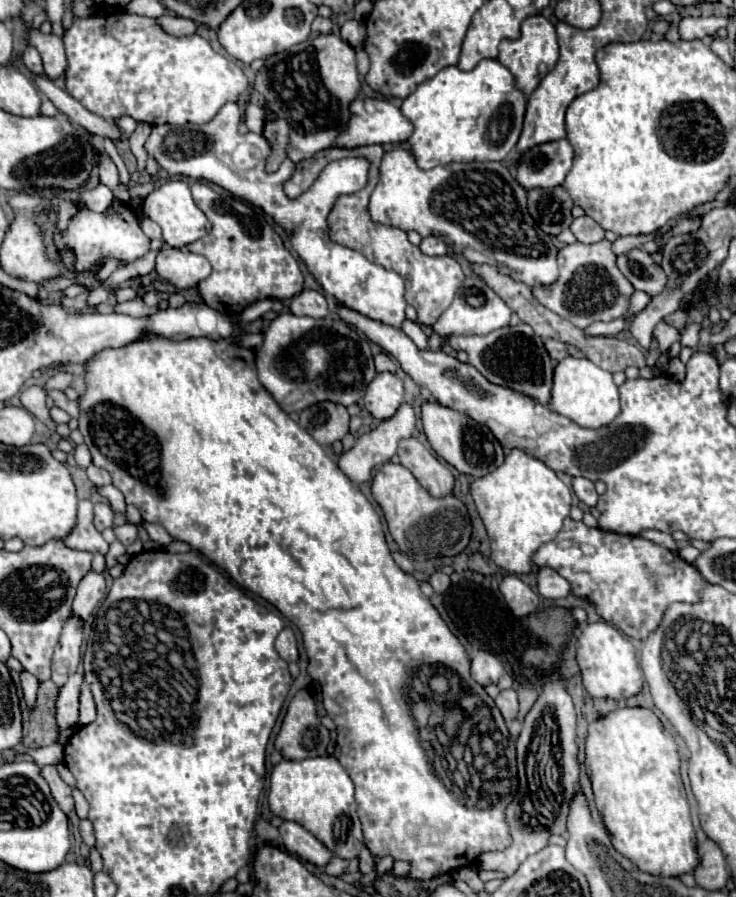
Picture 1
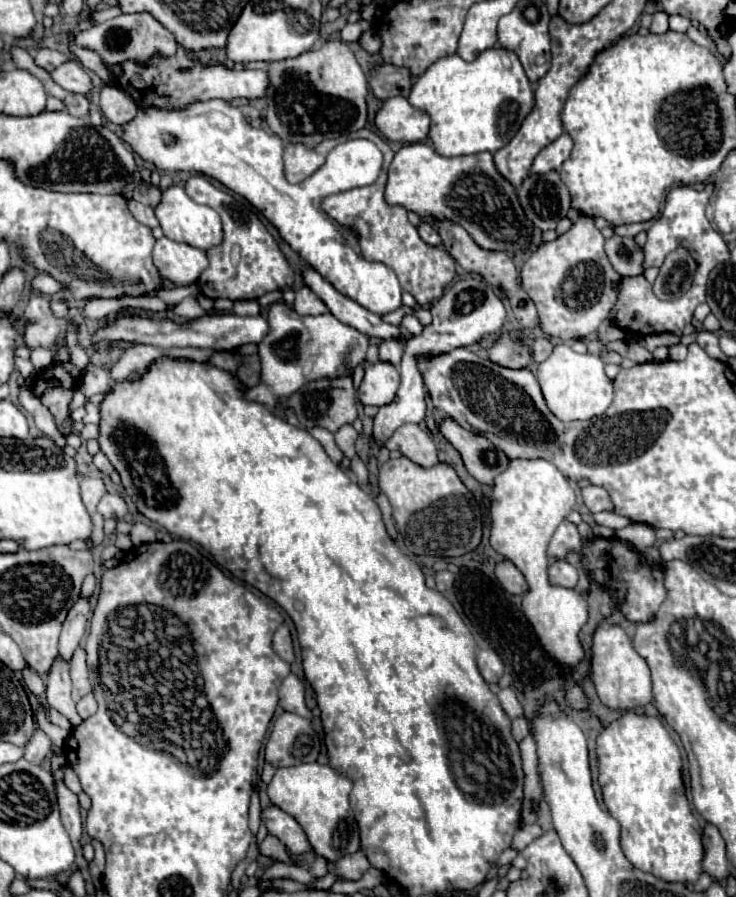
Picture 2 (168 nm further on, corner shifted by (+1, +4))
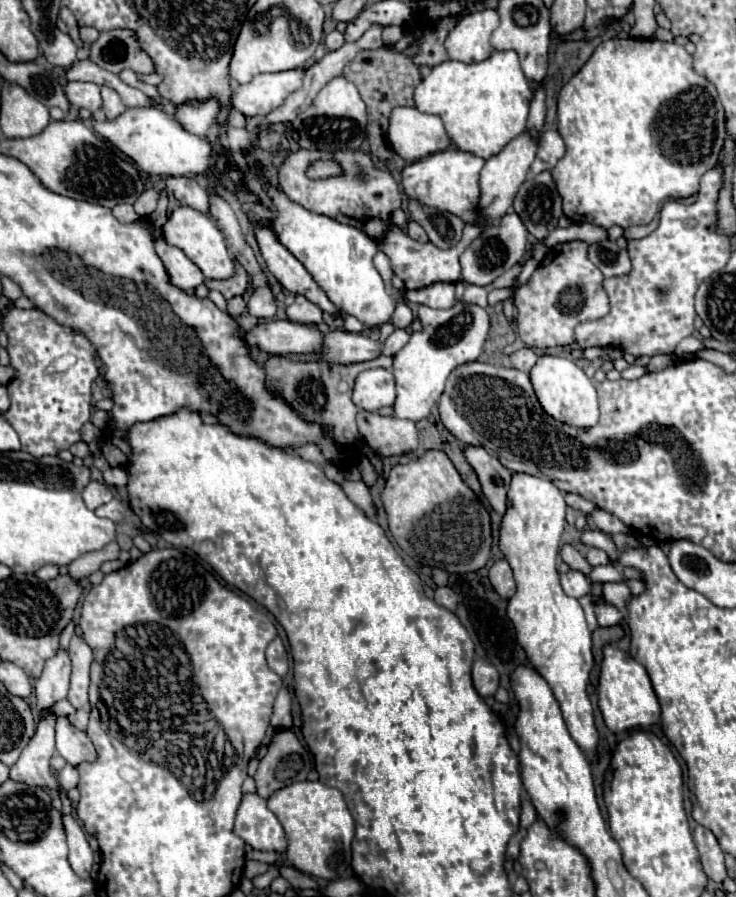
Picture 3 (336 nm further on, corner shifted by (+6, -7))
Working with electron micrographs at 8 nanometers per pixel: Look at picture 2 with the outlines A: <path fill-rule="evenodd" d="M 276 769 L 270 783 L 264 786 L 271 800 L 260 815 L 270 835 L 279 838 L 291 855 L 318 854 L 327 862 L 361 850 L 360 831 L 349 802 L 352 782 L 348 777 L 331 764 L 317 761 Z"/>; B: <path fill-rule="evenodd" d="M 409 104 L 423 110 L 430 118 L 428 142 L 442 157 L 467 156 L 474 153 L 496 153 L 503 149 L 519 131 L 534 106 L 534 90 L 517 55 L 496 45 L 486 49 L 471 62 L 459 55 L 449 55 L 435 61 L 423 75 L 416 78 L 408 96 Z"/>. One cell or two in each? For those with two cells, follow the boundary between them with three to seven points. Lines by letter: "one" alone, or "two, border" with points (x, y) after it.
A: two, border (269, 804), (278, 806), (294, 818), (305, 832), (313, 853)
B: one

